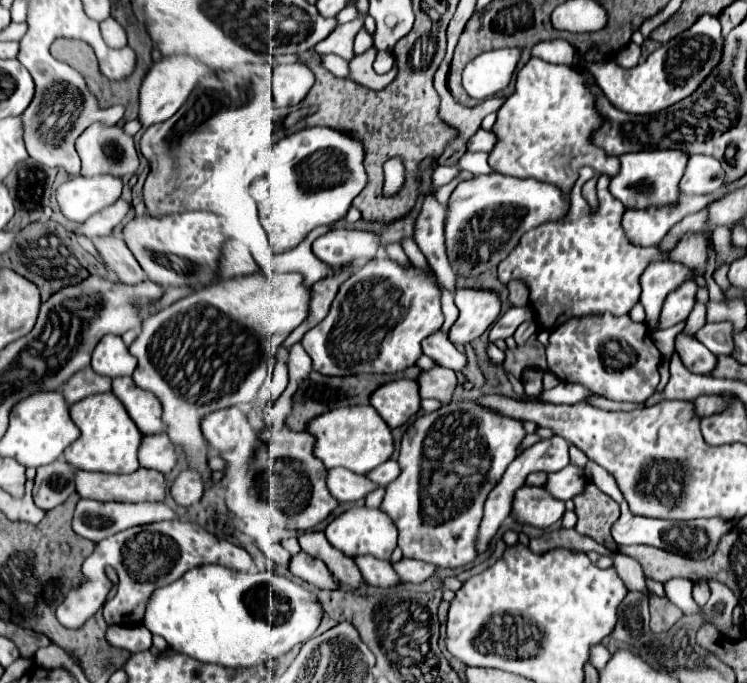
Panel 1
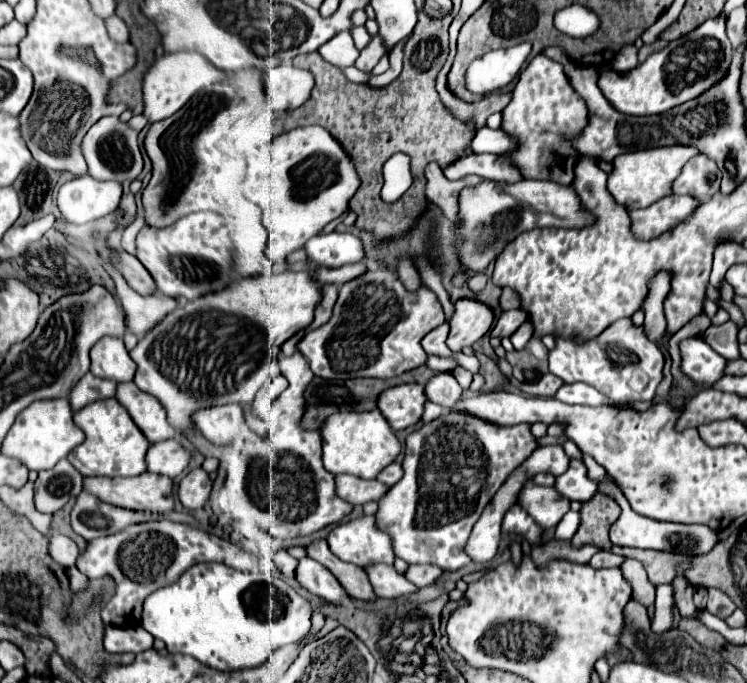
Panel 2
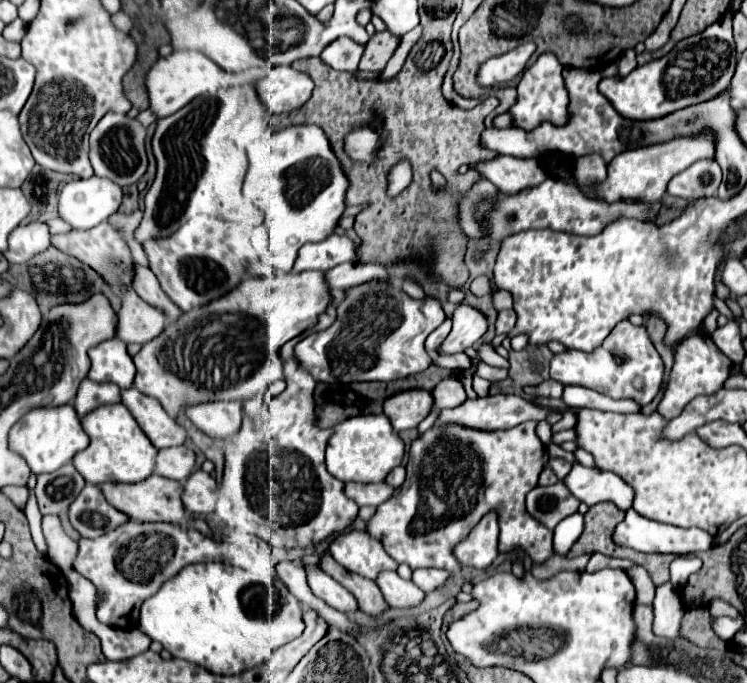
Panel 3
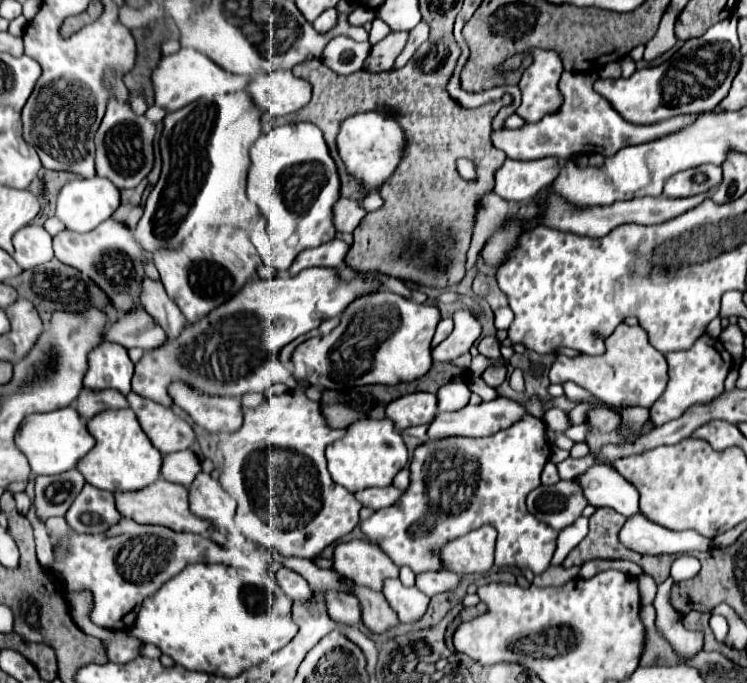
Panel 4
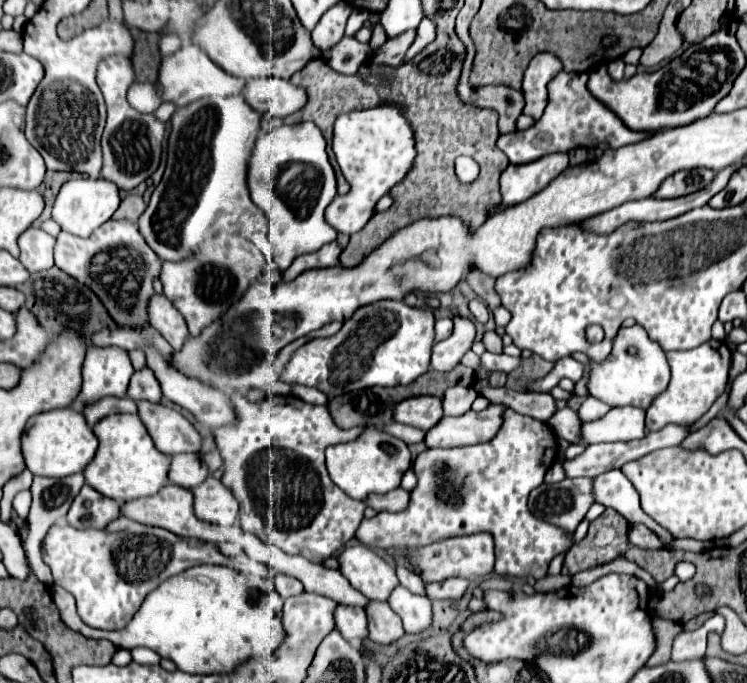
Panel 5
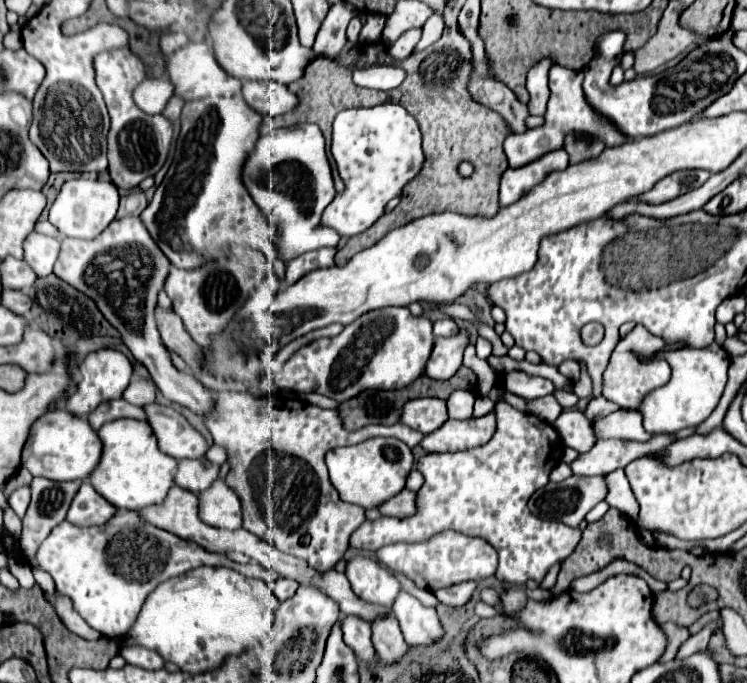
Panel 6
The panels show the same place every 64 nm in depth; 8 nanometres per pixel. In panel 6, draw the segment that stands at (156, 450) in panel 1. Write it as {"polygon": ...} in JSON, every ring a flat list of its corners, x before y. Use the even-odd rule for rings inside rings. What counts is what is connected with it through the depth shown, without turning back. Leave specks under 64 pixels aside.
{"polygon":[[206,458,200,460,180,460,178,462,178,470,174,476,174,482,184,488,190,490,194,494,208,490,220,476,220,466,208,462]]}

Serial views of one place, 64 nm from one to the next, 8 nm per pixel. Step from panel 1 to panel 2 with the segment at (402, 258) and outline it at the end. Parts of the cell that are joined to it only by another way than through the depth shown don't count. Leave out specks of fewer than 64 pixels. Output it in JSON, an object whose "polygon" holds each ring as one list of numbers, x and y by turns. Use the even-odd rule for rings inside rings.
{"polygon":[[410,260,398,262,398,278,406,286,406,290,410,290,410,292,416,292,418,288,422,288,422,278]]}

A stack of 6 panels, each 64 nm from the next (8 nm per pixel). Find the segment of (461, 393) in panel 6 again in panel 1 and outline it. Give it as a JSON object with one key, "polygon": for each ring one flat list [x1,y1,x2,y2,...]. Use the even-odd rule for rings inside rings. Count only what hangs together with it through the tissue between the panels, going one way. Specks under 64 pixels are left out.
{"polygon":[[442,366,422,372,422,378,418,378,418,384,420,384,422,398,434,398,440,404,450,404,454,398,454,390,458,386,454,372]]}

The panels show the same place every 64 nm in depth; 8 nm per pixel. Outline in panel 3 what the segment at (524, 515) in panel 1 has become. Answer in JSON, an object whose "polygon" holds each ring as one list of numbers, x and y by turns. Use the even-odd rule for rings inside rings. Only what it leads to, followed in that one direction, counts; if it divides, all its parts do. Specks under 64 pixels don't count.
{"polygon":[[566,484,536,486,526,496,526,510,544,526,554,530,564,518,578,512,580,500,570,494]]}

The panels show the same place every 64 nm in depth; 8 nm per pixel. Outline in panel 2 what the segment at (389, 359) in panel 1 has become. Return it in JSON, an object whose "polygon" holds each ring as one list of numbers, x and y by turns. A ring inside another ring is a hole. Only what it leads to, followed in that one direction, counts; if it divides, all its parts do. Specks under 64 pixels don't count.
{"polygon":[[384,264,366,272,364,276,346,282,340,288,340,296,334,306,334,314,330,322,318,330,308,332,300,342,298,350,308,360,310,370,324,380,350,380,350,378,394,378,414,368,426,364,428,356,420,346,420,340,444,324,446,316,440,306,440,300,432,290,422,286,418,292,408,292,396,274,392,274]]}

